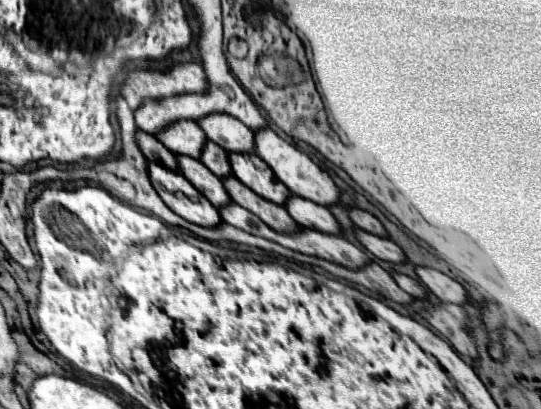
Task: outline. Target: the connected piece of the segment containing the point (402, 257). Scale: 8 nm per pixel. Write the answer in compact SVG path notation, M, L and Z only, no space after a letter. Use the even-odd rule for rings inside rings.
M358 232L358 240L366 246L368 252L372 252L380 260L388 260L388 262L394 262L394 264L408 262L404 250L388 238L380 238L380 236L374 236L374 234L368 234L368 232Z

